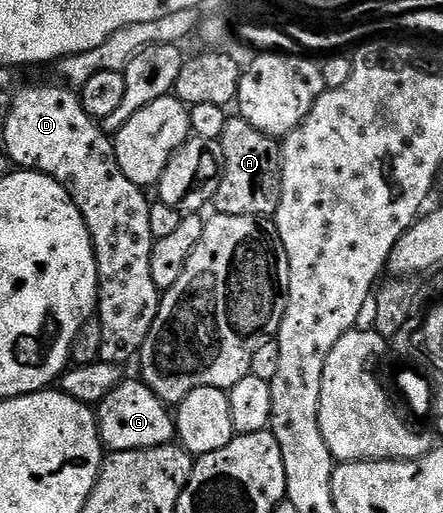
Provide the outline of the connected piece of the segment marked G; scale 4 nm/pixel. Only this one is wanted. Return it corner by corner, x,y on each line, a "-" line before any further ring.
141,381
120,382
97,405
99,438
108,452
140,451
146,447
164,447
176,438
175,420
168,404

